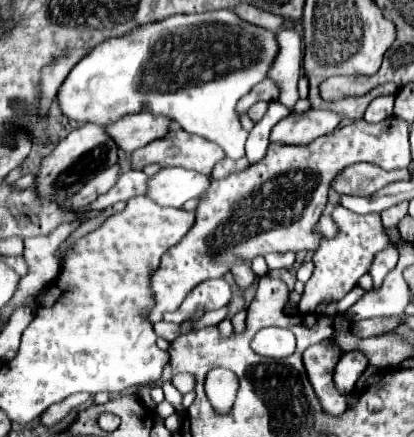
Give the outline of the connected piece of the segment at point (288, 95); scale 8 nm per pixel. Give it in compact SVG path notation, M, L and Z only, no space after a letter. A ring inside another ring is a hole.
M301 21L297 27L279 31L279 59L275 59L275 67L271 67L271 75L269 75L281 87L279 101L289 109L299 99L297 81L301 73L301 55L303 55L301 41L303 41Z

